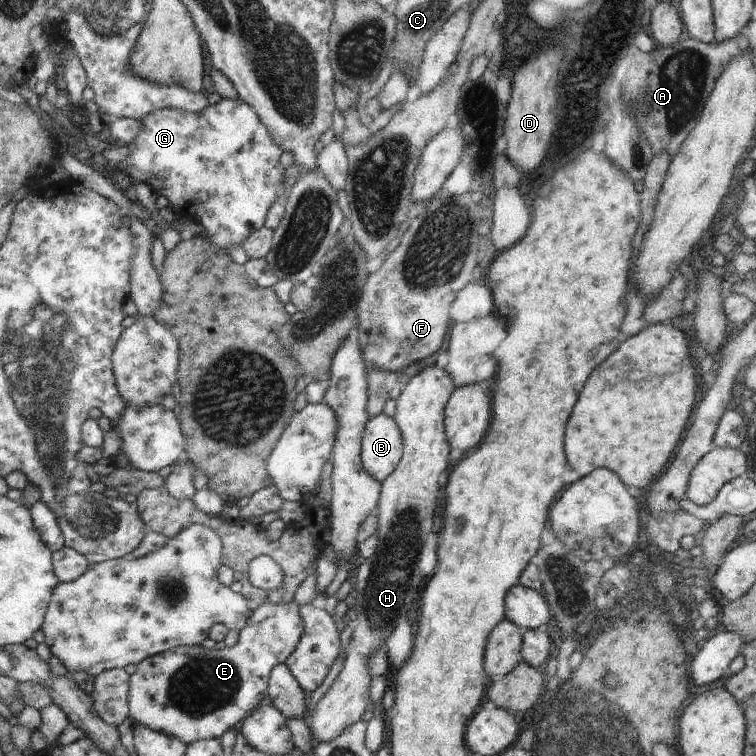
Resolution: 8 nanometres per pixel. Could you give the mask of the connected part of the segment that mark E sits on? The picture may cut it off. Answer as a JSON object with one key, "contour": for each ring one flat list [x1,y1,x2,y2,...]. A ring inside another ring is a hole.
{"contour":[[266,601,251,612,248,624,240,631,237,643,231,648,207,649,202,645,182,645,145,658,129,678,127,703,129,718,134,724,180,740,186,746,210,739,219,739,234,724,247,717,267,698,269,674,296,650,303,633,299,606,291,603]]}

